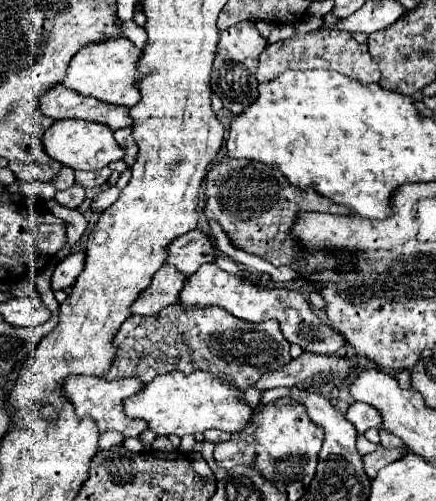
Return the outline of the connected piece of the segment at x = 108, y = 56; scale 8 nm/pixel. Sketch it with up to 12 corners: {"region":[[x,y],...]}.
{"region":[[125,36],[87,44],[61,84],[131,108],[139,102]]}

